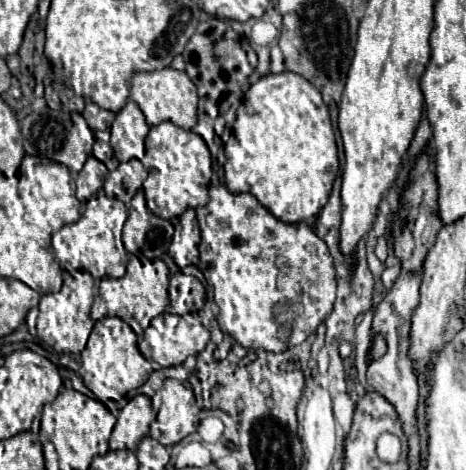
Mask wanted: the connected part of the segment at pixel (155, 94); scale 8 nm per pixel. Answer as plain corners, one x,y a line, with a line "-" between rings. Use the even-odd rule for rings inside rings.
172,67
160,71
138,71
130,82
130,99
138,103
148,125
158,125
162,121
172,121
182,129
192,129
196,125
196,109
198,109
198,93
196,85
184,71
176,71

